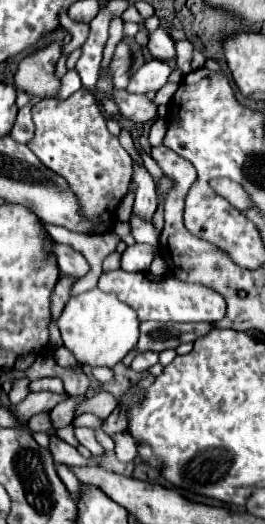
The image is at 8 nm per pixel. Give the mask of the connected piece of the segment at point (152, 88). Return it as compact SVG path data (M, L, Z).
M150 60L144 66L138 68L138 72L132 76L128 90L132 94L148 94L148 92L158 92L166 82L168 76L172 74L172 68L166 62L160 60Z

